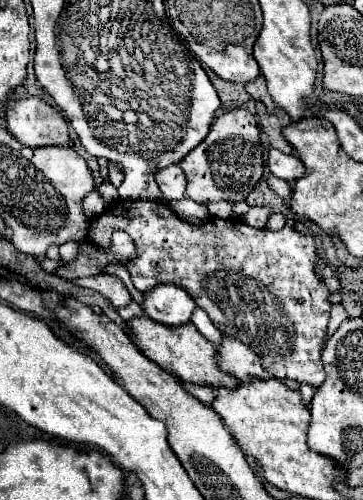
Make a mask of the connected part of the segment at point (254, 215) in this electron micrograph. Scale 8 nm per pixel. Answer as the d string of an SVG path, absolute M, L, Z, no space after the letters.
M252 207L248 213L244 213L240 219L250 221L252 227L264 227L264 221L268 221L272 209L270 207Z

